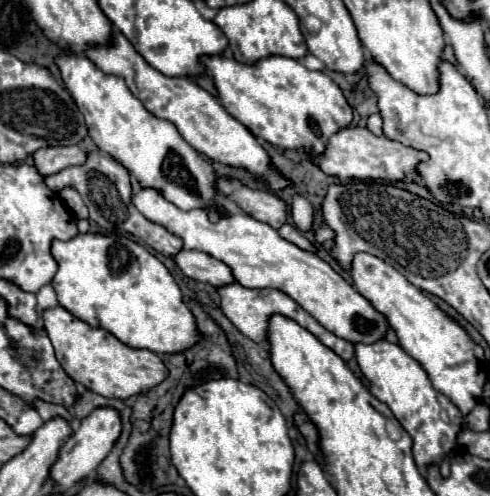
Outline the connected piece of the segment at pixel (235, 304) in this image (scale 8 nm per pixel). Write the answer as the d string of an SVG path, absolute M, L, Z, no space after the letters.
M237 281L229 283L229 285L223 285L223 287L217 287L217 293L221 297L221 311L229 317L229 321L243 333L247 335L249 339L257 341L257 343L263 343L267 339L267 321L271 315L275 313L281 313L293 321L297 321L301 327L305 327L307 331L311 331L323 345L327 345L329 349L333 349L337 355L341 355L341 359L349 361L353 357L353 345L345 339L339 339L337 335L333 335L331 331L327 331L325 327L321 327L307 311L303 311L291 297L287 297L285 293L277 291L277 289L247 289L243 285L239 285Z

